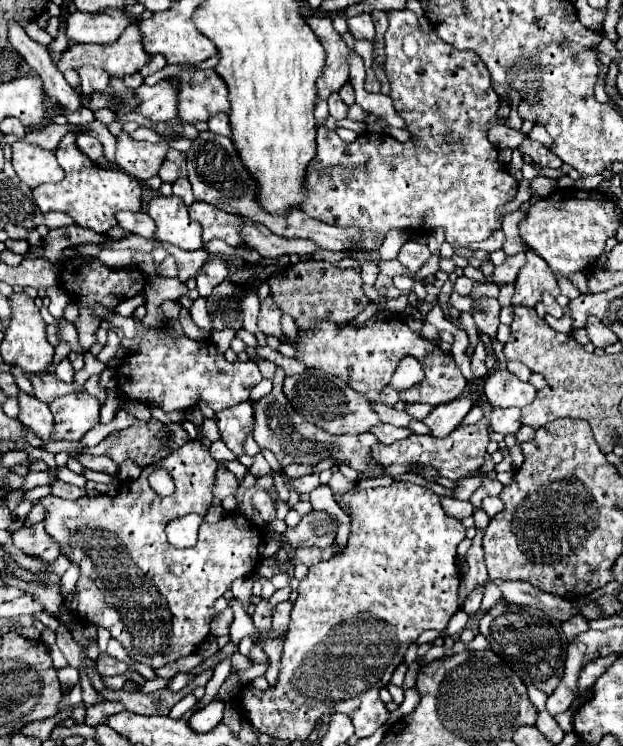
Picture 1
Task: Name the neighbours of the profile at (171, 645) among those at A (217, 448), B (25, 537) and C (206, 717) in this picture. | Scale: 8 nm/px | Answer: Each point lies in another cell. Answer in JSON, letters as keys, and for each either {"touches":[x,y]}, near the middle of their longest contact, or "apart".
{"A":{"touches":[212,457]},"B":{"touches":[52,538]},"C":"apart"}

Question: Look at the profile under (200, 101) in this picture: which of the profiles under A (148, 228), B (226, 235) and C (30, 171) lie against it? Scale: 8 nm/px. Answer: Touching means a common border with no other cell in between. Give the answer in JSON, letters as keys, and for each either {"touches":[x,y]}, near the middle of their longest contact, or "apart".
{"A":"apart","B":"apart","C":"apart"}

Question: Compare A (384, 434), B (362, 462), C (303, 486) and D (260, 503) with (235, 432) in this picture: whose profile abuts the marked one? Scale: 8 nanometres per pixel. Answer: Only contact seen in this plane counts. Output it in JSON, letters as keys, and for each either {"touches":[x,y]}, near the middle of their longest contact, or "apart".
{"A":"apart","B":{"touches":[253,418]},"C":"apart","D":"apart"}

